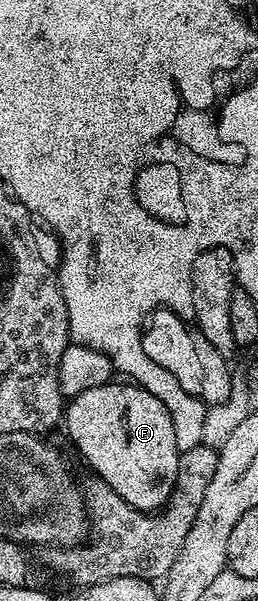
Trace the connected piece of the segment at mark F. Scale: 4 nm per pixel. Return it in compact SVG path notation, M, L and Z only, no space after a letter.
M113 381L73 395L62 416L62 427L68 430L81 457L96 470L95 478L110 485L122 501L149 513L159 512L168 503L182 452L174 441L174 425L166 405L145 387Z

